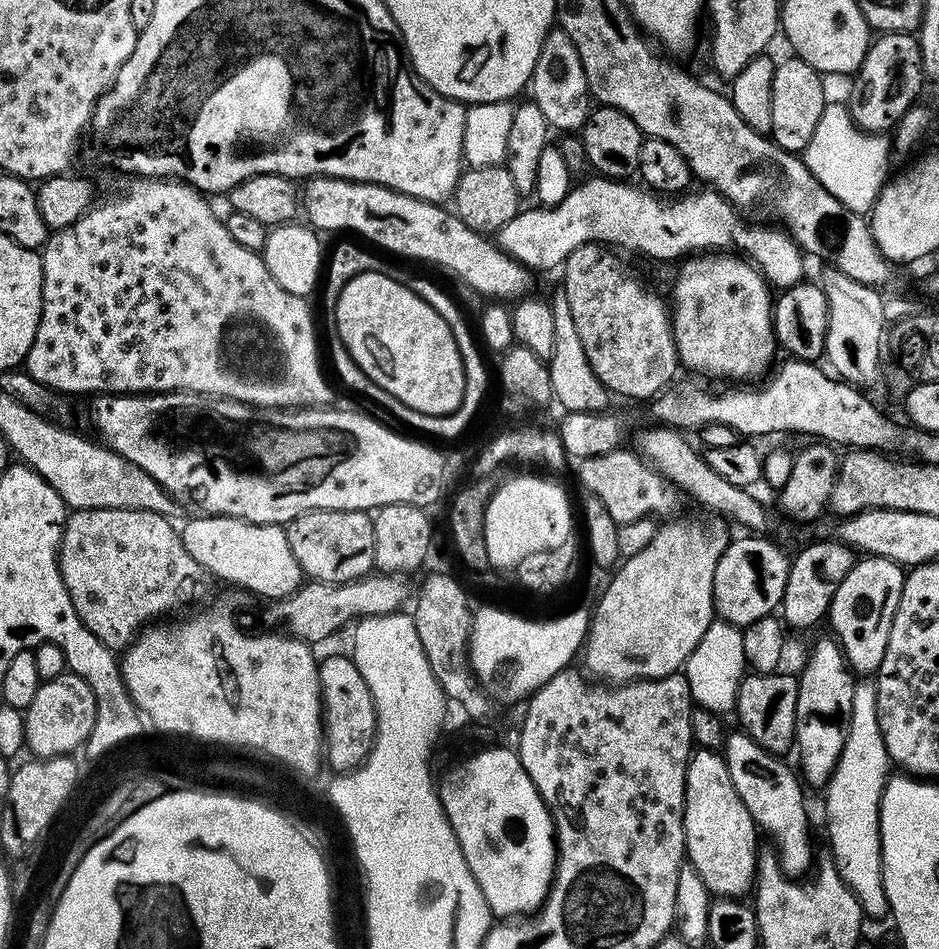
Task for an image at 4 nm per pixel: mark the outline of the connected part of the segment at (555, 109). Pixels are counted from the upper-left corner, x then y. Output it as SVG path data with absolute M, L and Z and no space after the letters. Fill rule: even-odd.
M559 26L549 30L547 38L542 42L542 50L538 54L538 62L534 62L534 74L530 81L531 103L542 110L549 129L560 134L576 134L583 129L590 111L590 93L586 82L586 70L582 70L582 58L578 58L578 50L574 50L574 42L570 42L570 34L566 34Z

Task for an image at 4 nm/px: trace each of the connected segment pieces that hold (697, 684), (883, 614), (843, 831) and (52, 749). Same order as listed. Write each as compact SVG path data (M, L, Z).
M713 619L712 625L702 634L702 642L694 646L690 658L684 663L682 675L688 679L690 694L699 707L717 714L731 713L736 707L736 695L746 675L744 633L735 624Z
M865 555L857 559L846 578L842 578L834 602L828 607L826 620L832 623L831 635L844 651L849 668L861 677L871 677L882 666L882 654L886 654L890 626L894 622L894 610L898 610L898 598L902 598L905 575L905 569L892 560Z
M872 682L857 683L854 690L852 725L846 738L846 746L838 758L838 766L826 786L828 797L824 800L824 812L828 815L828 840L832 843L831 858L836 863L840 876L850 886L854 898L858 898L865 917L889 915L888 899L882 882L882 850L880 849L880 803L884 786L890 775L890 761L886 742L882 742L882 730L878 726L876 709L876 686Z
M63 672L58 678L41 683L38 694L34 694L34 702L23 709L23 714L26 722L24 742L33 757L67 756L75 753L75 748L83 749L94 730L94 690L90 690L88 683L75 672Z

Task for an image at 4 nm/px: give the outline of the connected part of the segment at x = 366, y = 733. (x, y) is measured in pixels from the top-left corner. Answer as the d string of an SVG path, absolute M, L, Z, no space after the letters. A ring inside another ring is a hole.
M351 655L328 656L319 661L320 702L324 714L324 750L326 764L336 774L352 772L370 754L376 737L376 707L362 678L362 670L354 663Z

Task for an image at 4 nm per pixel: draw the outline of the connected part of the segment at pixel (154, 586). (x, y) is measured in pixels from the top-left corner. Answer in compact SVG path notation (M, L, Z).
M78 508L64 522L58 559L60 577L74 602L78 618L107 648L123 650L140 635L145 626L159 621L167 612L179 608L191 609L200 596L196 584L188 580L190 550L186 550L183 535L172 525L169 517L150 510L121 508Z

